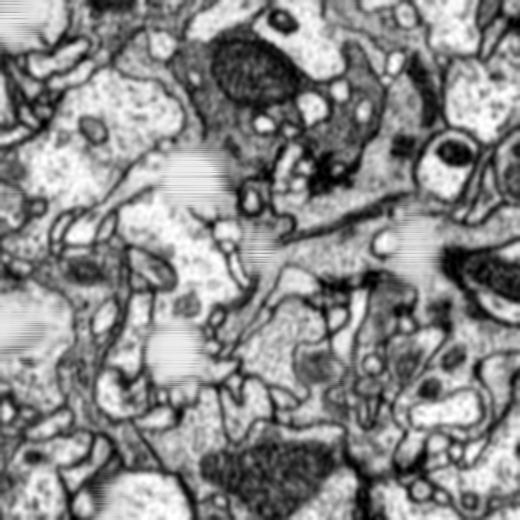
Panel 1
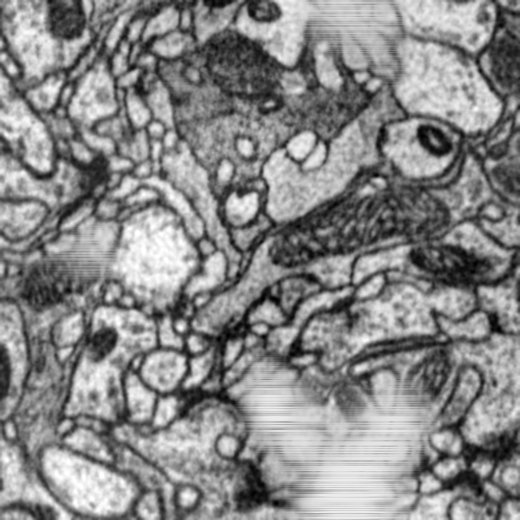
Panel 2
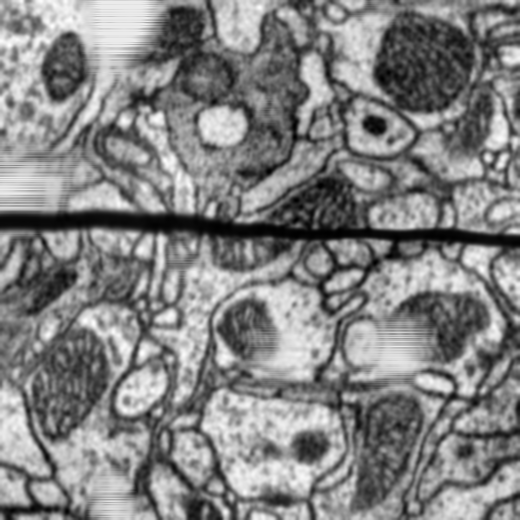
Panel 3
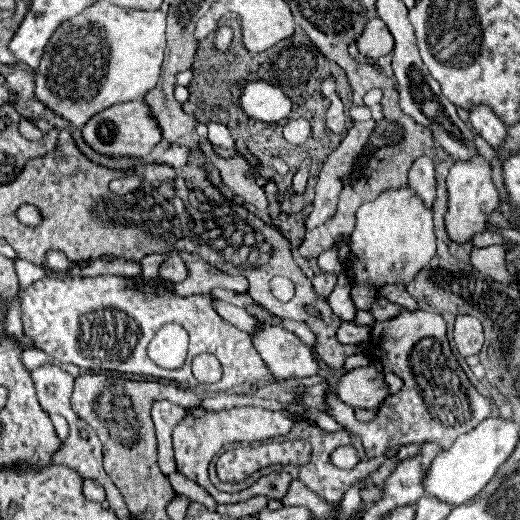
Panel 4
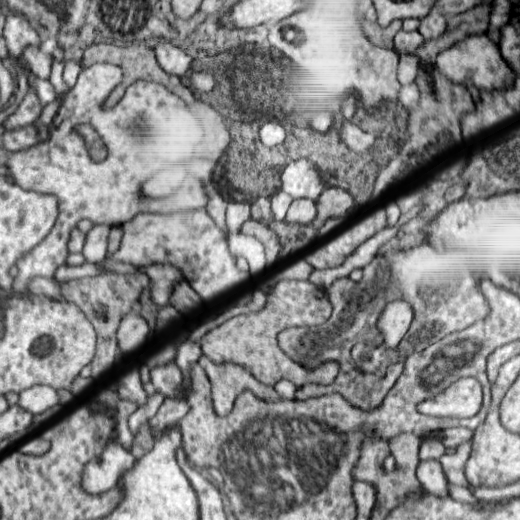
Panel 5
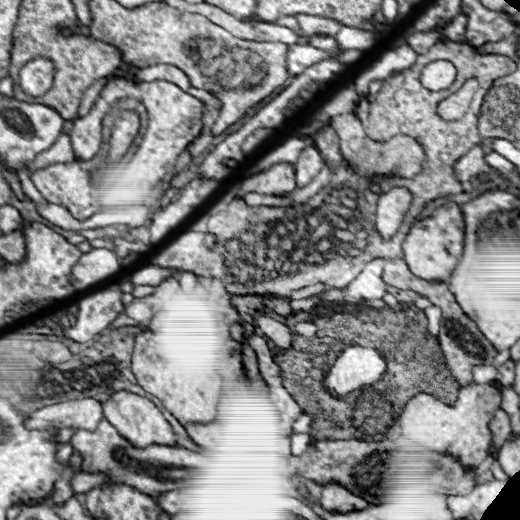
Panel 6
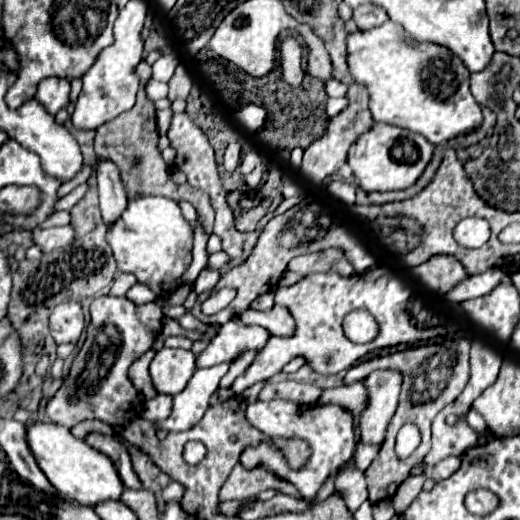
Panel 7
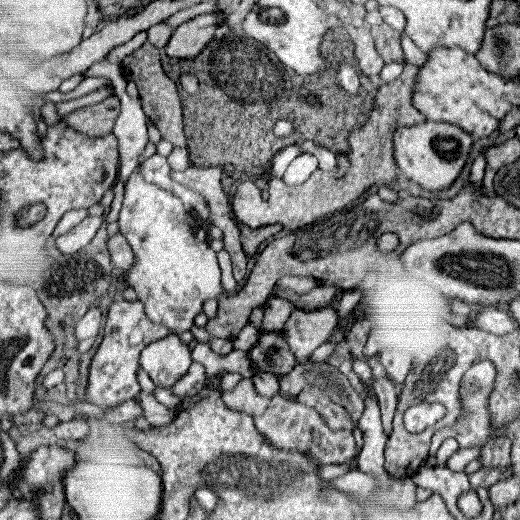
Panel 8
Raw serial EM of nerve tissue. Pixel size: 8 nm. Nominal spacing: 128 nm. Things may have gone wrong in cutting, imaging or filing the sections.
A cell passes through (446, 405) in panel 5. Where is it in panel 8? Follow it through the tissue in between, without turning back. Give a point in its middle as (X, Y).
(421, 416)

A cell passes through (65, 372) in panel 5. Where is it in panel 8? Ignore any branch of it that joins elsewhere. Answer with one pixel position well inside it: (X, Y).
(0, 375)

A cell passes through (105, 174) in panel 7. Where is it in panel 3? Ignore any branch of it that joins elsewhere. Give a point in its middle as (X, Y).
(84, 173)

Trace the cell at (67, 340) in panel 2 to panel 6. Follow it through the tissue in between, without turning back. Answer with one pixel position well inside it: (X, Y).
(51, 351)

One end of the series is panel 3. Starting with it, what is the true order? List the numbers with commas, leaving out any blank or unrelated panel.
3, 6, 4, 7, 2, 8, 1, 5

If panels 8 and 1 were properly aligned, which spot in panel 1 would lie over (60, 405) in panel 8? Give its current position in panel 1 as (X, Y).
(60, 405)

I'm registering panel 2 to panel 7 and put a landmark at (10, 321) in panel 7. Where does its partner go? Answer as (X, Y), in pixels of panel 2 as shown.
(0, 331)

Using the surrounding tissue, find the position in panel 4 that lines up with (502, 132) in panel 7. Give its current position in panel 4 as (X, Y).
(5, 120)

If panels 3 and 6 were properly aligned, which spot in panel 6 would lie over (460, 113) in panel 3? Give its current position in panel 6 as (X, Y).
(502, 202)

